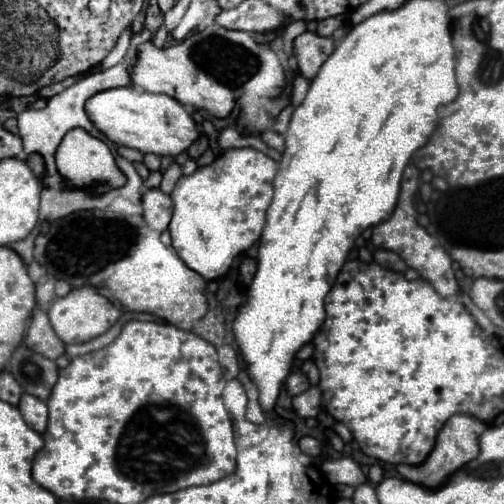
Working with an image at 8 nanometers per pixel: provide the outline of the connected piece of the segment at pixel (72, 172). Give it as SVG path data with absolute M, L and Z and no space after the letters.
M72 130L72 134L68 134L68 138L64 138L64 142L60 144L60 150L56 152L56 164L58 164L60 174L68 180L70 186L76 186L76 188L88 186L98 194L110 190L110 188L118 188L126 182L124 174L114 164L114 156L108 150L108 146L98 138L84 134L84 130Z

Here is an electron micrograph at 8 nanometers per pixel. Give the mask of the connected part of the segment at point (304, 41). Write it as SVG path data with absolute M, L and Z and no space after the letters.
M304 32L294 40L294 56L298 58L300 72L306 80L312 80L320 66L334 52L334 40L318 36L316 32Z

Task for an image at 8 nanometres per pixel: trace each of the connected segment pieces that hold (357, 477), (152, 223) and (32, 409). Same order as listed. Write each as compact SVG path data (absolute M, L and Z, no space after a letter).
M336 458L336 460L326 460L320 466L322 474L332 482L332 484L348 484L348 486L358 486L366 482L364 472L360 466L350 460L350 458Z
M150 188L142 194L142 218L148 228L156 232L164 232L172 218L172 200L158 188Z
M22 394L18 410L22 412L24 420L36 430L36 432L44 432L46 430L46 422L48 422L48 408L44 404L44 400L32 396L32 394Z

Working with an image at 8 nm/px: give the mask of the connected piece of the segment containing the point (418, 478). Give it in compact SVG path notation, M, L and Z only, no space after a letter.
M454 414L446 420L446 424L442 426L442 430L438 432L438 438L436 438L436 444L432 448L432 452L428 454L428 458L422 462L422 464L416 464L416 466L410 466L410 464L400 464L398 466L398 472L402 478L410 480L410 482L418 482L418 484L424 484L424 486L430 486L430 488L436 488L440 484L446 482L448 474L452 474L456 468L460 468L462 464L470 462L472 458L476 458L478 454L478 436L486 430L488 426L470 416L470 414Z

